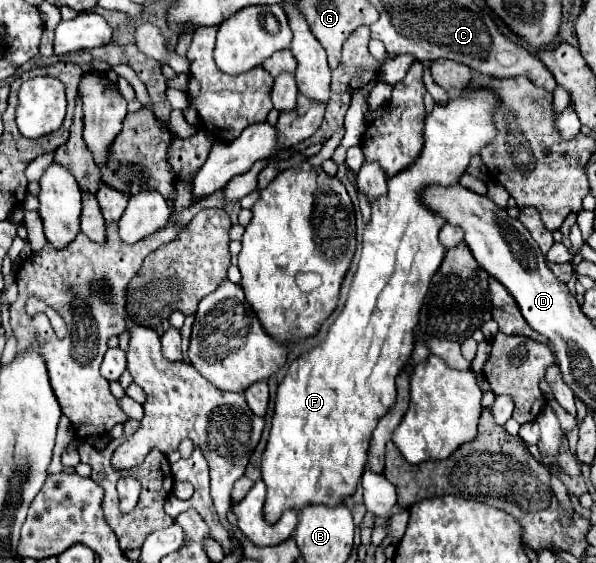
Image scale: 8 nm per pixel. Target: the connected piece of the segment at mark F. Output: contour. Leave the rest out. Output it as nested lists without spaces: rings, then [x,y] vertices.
[[[461,92],[445,106],[435,106],[435,110],[425,116],[425,146],[421,156],[411,168],[389,178],[389,194],[373,202],[371,224],[365,226],[363,234],[359,270],[353,278],[343,312],[331,324],[325,342],[309,354],[293,360],[279,384],[271,434],[261,456],[261,474],[267,484],[263,506],[265,522],[275,524],[285,510],[301,510],[309,504],[335,506],[355,492],[361,474],[365,472],[371,434],[381,416],[395,404],[395,378],[411,356],[415,326],[419,322],[419,310],[429,280],[445,256],[445,248],[437,238],[445,220],[421,204],[421,190],[429,184],[451,186],[459,182],[471,156],[479,154],[479,150],[495,138],[493,108],[497,108],[497,98],[491,92]]]

